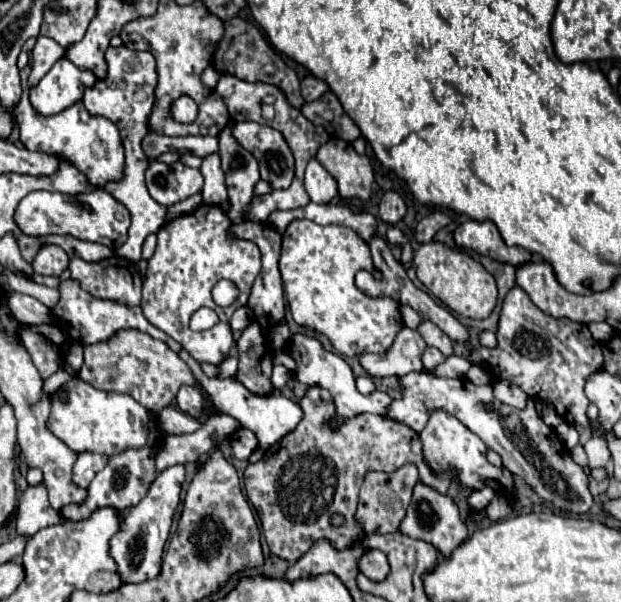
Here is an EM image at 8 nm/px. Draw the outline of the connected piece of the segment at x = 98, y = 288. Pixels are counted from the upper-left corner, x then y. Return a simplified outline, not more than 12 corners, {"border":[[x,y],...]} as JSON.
{"border":[[123,257],[71,259],[83,291],[134,307],[142,300],[137,265]]}

